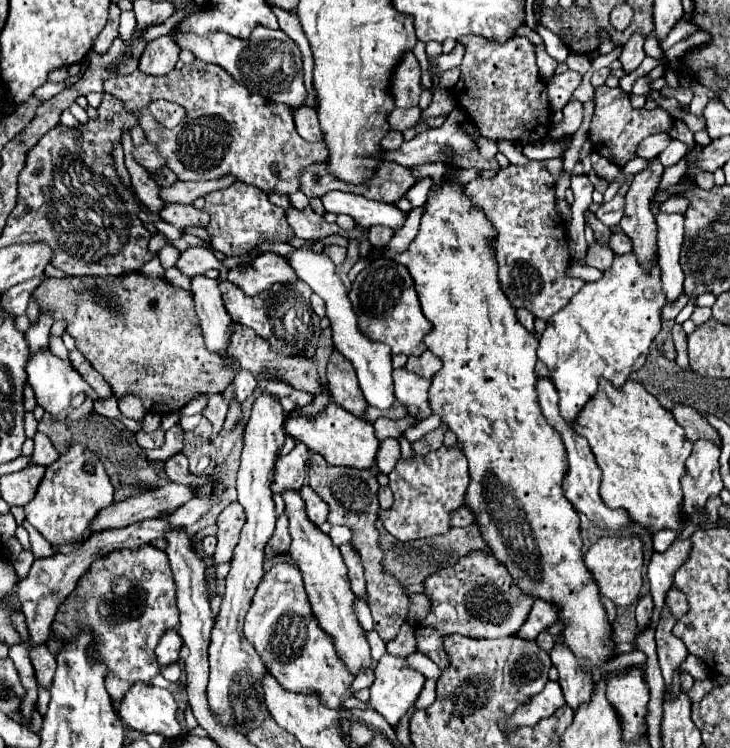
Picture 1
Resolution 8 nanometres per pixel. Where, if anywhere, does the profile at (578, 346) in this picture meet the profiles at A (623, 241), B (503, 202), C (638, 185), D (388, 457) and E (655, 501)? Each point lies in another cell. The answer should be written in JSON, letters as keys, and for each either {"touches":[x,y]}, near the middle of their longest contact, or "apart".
{"A":{"touches":[623,253]},"B":{"touches":[567,303]},"C":{"touches":[640,264]},"D":"apart","E":{"touches":[596,392]}}

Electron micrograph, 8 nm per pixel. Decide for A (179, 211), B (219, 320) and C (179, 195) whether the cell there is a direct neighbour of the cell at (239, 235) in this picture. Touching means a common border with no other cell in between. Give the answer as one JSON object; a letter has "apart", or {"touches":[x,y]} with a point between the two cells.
{"A":{"touches":[209,217]},"B":"apart","C":{"touches":[220,189]}}

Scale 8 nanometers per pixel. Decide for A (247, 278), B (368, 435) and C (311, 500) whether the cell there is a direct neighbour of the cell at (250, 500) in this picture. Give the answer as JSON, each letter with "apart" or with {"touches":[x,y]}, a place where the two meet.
{"A":"apart","B":{"touches":[284,424]},"C":"apart"}

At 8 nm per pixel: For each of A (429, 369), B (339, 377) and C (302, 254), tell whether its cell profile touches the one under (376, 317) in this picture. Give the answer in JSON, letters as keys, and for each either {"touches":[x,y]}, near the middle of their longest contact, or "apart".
{"A":{"touches":[418,355]},"B":"apart","C":{"touches":[361,331]}}

